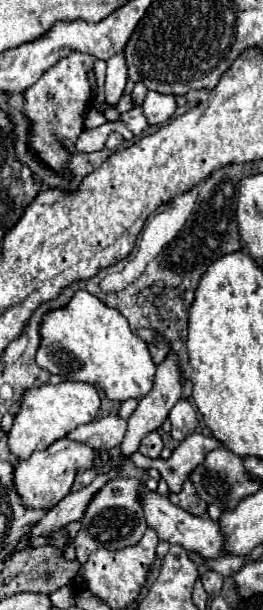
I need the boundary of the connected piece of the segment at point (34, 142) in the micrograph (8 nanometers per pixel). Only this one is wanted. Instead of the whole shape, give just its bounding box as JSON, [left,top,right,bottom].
[24,52,94,180]

